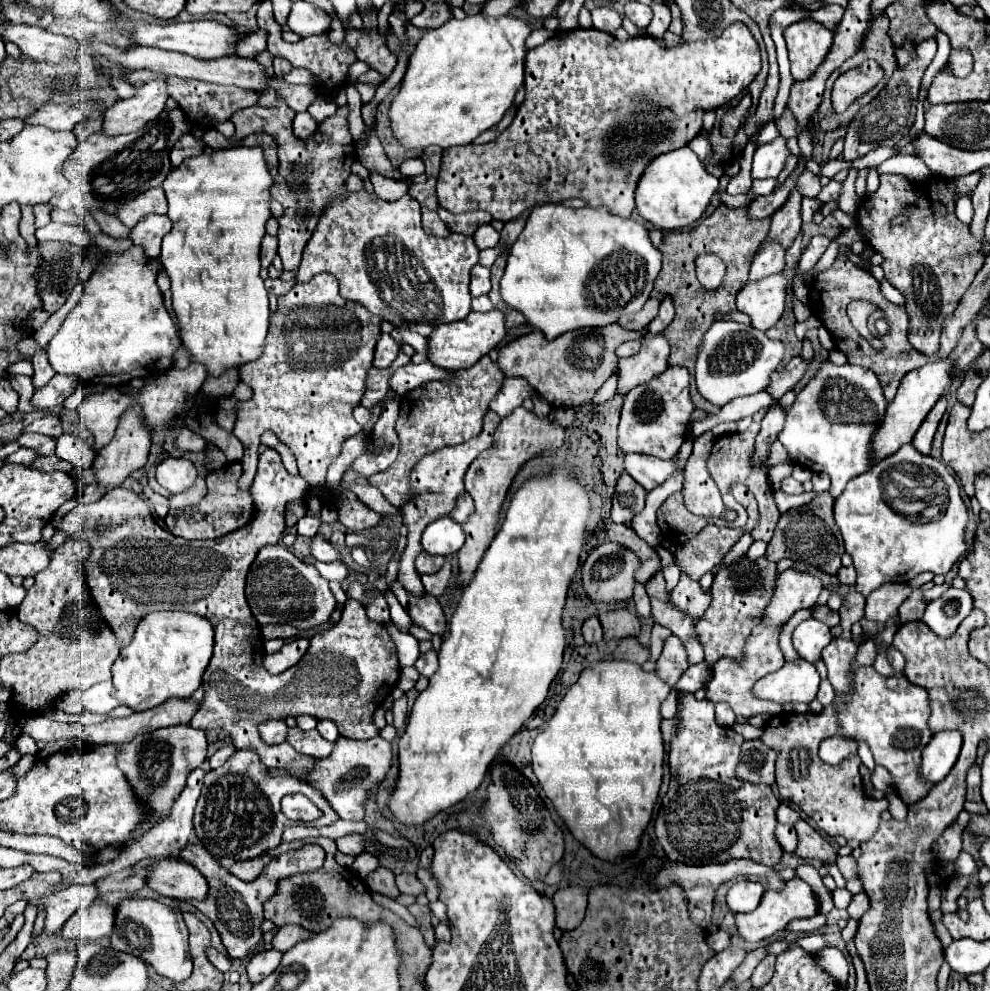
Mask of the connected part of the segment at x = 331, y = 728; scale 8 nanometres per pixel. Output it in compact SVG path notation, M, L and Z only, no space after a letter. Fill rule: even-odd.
M323 719L323 721L317 723L317 731L319 731L327 741L335 741L335 739L339 737L337 725L335 725L333 721L327 721L327 719Z

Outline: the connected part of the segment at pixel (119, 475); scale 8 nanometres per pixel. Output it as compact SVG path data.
M135 407L135 409L129 409L121 423L119 423L119 429L115 433L115 437L111 439L111 443L107 443L95 457L93 461L93 473L95 473L95 483L99 489L105 489L105 491L111 491L115 487L119 487L133 471L141 469L145 463L147 463L147 455L149 455L149 447L151 447L151 433L149 429L143 425L143 419L141 419L141 411Z

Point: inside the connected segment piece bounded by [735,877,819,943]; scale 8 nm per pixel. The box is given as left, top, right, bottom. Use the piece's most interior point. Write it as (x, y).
(797, 900)

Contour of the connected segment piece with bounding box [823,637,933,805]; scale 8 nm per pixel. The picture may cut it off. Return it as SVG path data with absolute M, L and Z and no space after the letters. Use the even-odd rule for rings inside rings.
M833 637L833 641L823 649L823 661L827 665L827 679L837 693L837 713L841 723L841 733L853 741L867 741L873 757L881 763L893 777L897 793L903 803L911 805L923 799L933 789L927 781L919 781L919 761L921 751L933 737L927 717L931 715L927 691L919 685L911 685L905 677L883 677L873 667L859 667L853 675L849 673L851 661L857 653L857 645L851 639ZM851 691L851 701L845 703L841 697Z

